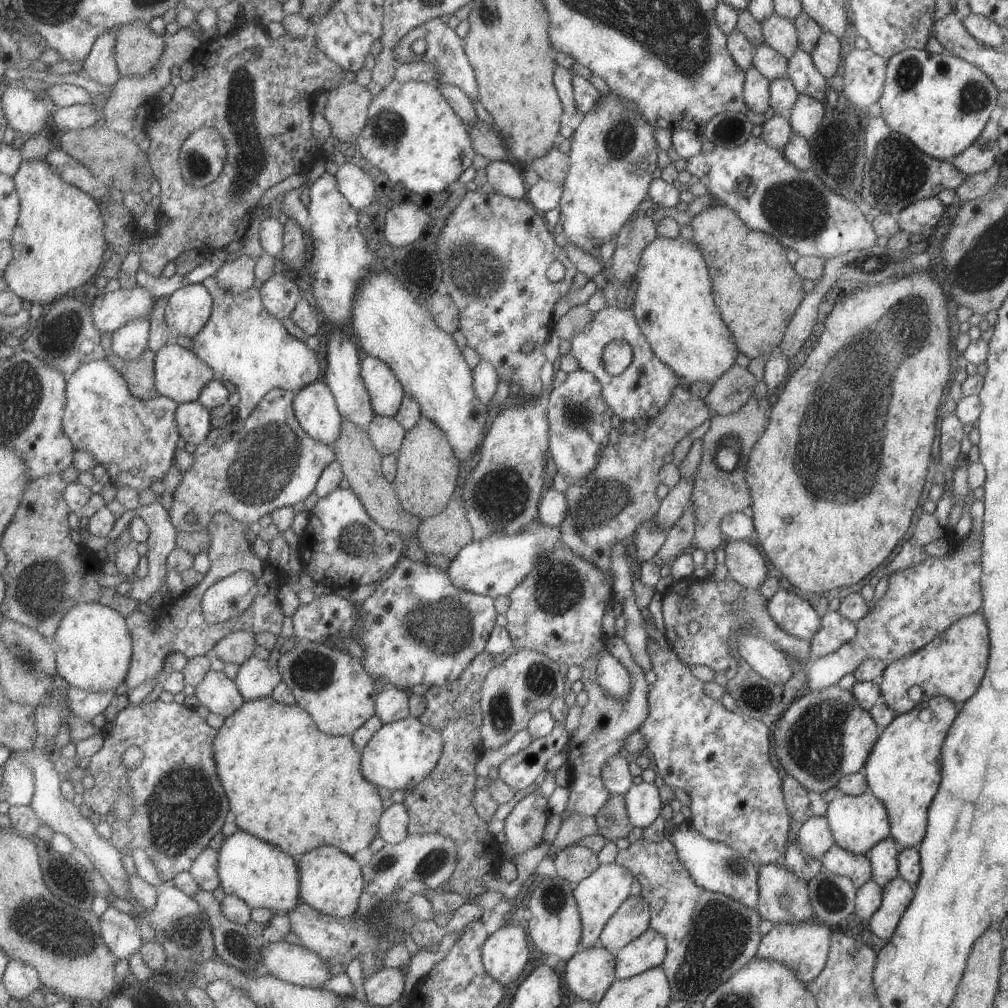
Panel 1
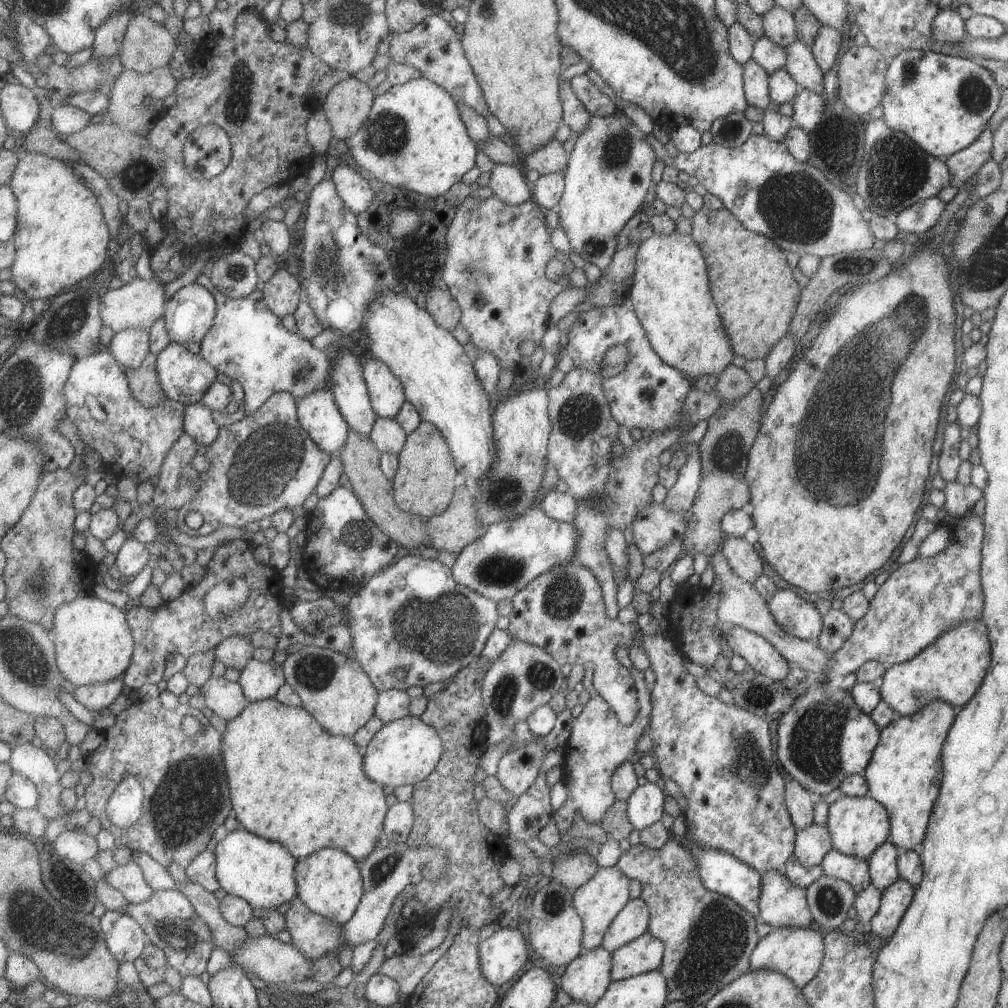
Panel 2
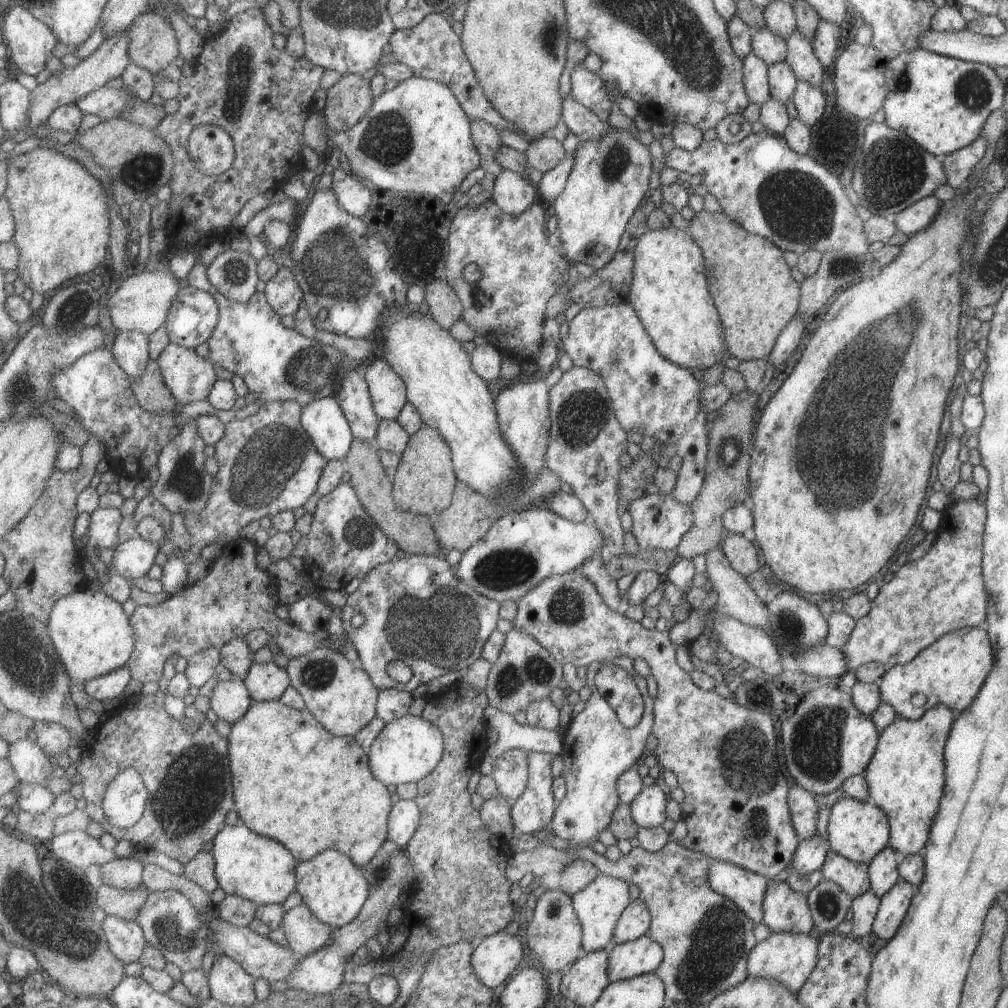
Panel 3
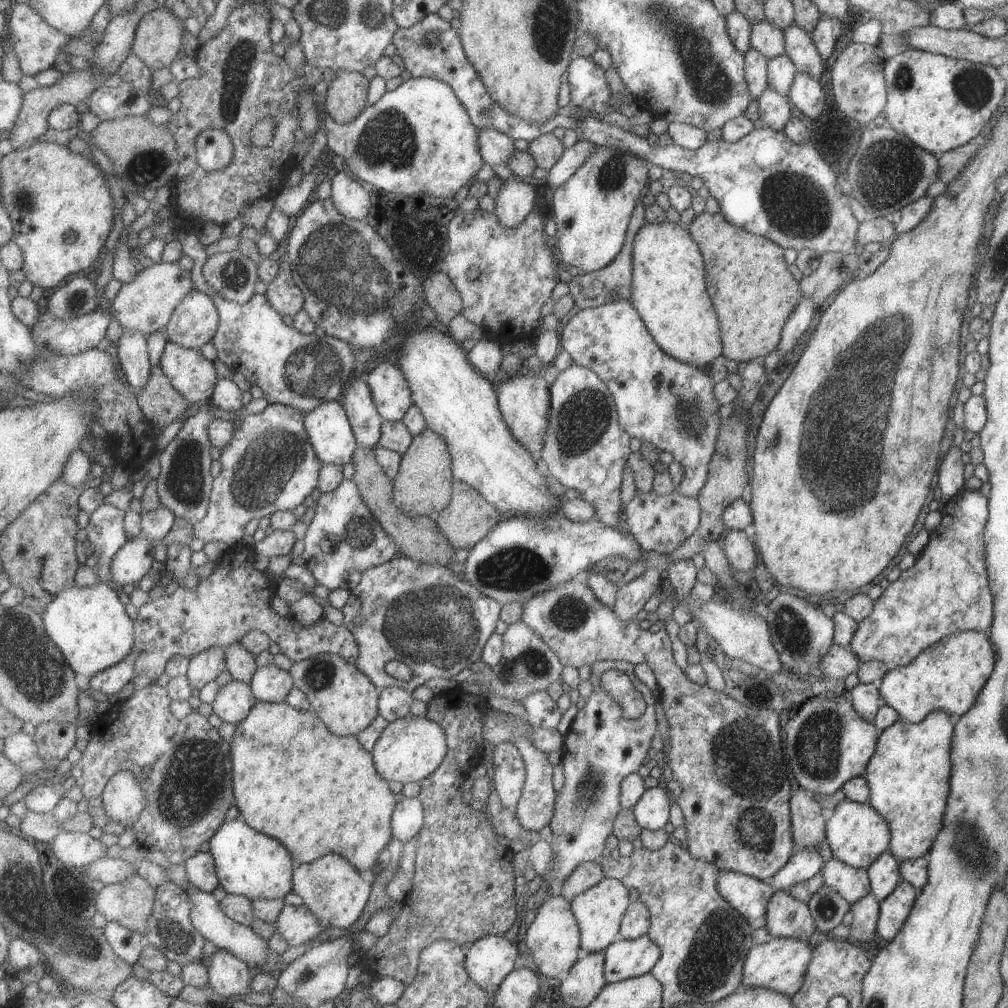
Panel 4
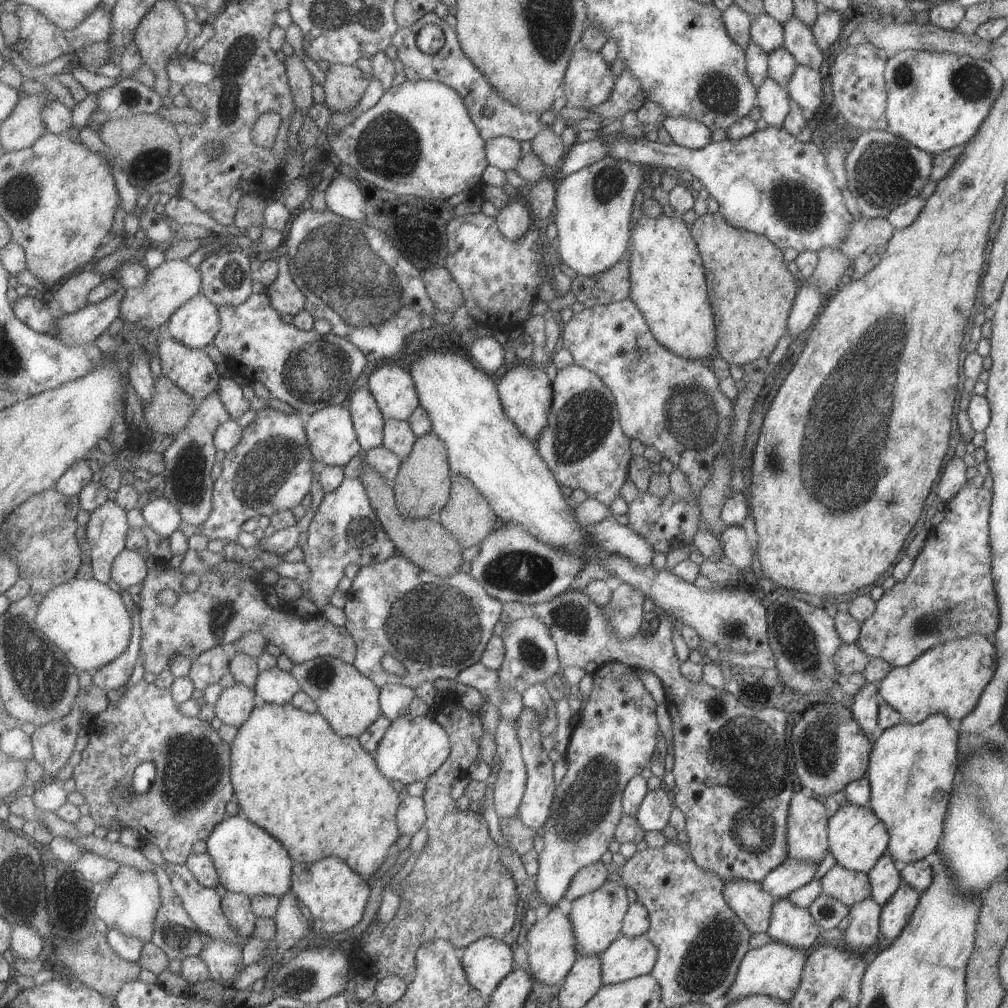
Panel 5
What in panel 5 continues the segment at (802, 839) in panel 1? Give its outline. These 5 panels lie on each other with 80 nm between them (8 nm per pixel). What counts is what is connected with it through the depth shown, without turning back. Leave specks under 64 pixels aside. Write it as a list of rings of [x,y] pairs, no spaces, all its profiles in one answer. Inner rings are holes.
[[[787,858],[768,872],[759,884],[775,899],[786,897],[791,891],[805,886],[813,878],[816,868],[814,862]]]

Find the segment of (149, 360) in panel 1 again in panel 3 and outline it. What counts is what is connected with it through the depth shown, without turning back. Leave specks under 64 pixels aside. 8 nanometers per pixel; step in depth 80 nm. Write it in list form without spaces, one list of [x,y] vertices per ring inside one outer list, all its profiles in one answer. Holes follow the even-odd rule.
[[[151,359],[148,362],[145,372],[132,381],[132,387],[142,407],[147,411],[171,412],[179,405],[178,400],[164,381],[158,360]]]

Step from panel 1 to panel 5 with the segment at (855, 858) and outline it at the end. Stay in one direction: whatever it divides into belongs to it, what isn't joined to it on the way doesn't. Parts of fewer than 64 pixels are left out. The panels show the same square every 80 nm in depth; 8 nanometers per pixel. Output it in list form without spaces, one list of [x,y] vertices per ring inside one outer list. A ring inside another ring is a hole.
[[[835,863],[820,878],[822,891],[850,907],[870,895],[870,882],[866,873],[846,869]]]

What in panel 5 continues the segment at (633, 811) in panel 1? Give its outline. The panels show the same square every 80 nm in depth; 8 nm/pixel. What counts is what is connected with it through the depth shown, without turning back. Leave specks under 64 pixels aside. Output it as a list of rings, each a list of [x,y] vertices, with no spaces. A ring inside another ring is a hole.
[[[658,787],[647,791],[634,817],[645,831],[661,831],[668,823],[671,809],[671,800],[667,792]]]

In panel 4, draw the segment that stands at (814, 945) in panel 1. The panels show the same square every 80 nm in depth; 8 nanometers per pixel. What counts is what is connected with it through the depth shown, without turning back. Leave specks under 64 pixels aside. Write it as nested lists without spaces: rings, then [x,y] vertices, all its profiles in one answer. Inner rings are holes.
[[[771,937],[768,942],[753,945],[742,961],[742,987],[767,987],[790,997],[803,984],[812,957],[812,947],[804,940]]]

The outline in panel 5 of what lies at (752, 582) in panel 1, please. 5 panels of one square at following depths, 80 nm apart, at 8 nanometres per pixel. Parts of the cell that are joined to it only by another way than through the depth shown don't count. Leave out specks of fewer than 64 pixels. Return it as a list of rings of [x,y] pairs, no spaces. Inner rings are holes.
[[[726,526],[718,539],[725,556],[724,561],[735,568],[747,568],[754,561],[754,556],[751,554],[752,545],[749,544],[743,527]]]

